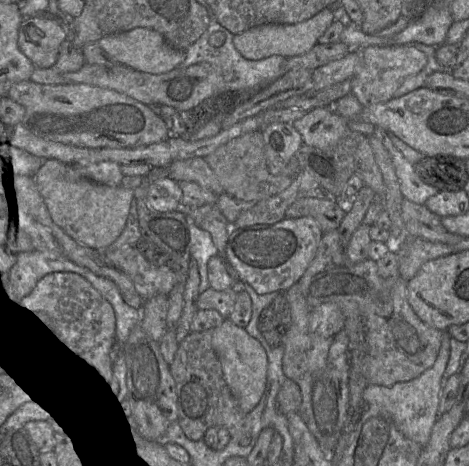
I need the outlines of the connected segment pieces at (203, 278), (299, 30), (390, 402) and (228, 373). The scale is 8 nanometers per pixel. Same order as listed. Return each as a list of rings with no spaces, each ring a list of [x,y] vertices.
[[[191,221],[189,235],[191,256],[197,264],[200,274],[199,293],[202,294],[210,288],[208,281],[208,262],[213,256],[218,255],[218,250],[212,240],[211,234],[196,224],[191,223]]]
[[[324,8],[313,17],[297,24],[263,24],[250,28],[233,37],[233,44],[239,54],[252,61],[259,61],[271,56],[291,58],[303,55],[310,51],[324,34],[327,28],[335,21],[333,11]]]
[[[444,331],[435,363],[419,377],[391,386],[372,384],[363,393],[363,400],[366,405],[377,405],[386,410],[391,415],[399,431],[423,448],[429,442],[433,426],[440,416],[440,395],[445,382],[444,374],[450,356],[450,339],[448,332]]]
[[[229,319],[213,329],[212,346],[221,363],[224,379],[240,411],[249,414],[261,400],[267,381],[267,354],[261,343]]]

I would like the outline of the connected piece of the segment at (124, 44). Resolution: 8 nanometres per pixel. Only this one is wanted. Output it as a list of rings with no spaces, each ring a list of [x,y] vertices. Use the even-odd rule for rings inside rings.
[[[148,28],[104,35],[99,40],[100,47],[118,64],[147,74],[164,74],[179,67],[186,58],[186,52],[171,47],[164,37]]]

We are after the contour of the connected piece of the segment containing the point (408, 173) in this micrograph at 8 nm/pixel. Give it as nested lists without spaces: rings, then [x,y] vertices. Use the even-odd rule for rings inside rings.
[[[375,127],[374,135],[382,142],[383,146],[391,156],[404,199],[416,204],[425,204],[430,197],[439,192],[437,188],[425,183],[419,177],[414,164],[408,161],[394,146],[388,132]]]

